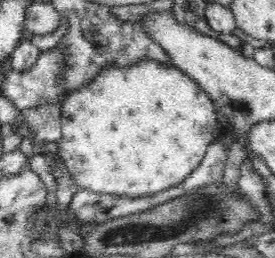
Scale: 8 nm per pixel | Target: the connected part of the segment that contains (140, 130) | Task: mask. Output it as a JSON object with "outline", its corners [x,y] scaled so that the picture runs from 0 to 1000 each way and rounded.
{"outline":[[[560,233],[371,267],[229,391],[222,484],[222,539],[204,547],[207,609],[236,628],[280,717],[338,748],[469,767],[567,756],[673,702],[724,647],[753,574],[804,512],[760,364],[636,252],[615,260]]]}

